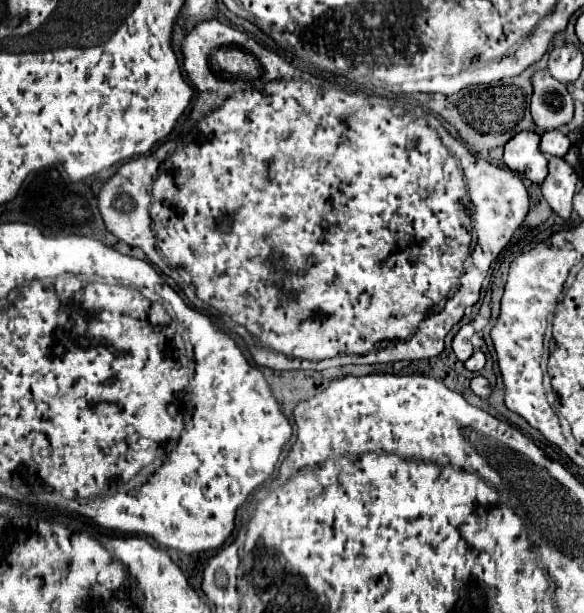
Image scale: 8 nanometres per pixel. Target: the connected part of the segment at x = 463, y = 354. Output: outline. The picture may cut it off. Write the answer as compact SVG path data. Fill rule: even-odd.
M472 323L464 325L464 327L454 335L452 349L454 349L454 353L456 353L456 357L458 357L460 361L470 359L470 355L474 353L474 347L472 347L472 341L470 341L472 335L474 335L474 327L472 327Z

